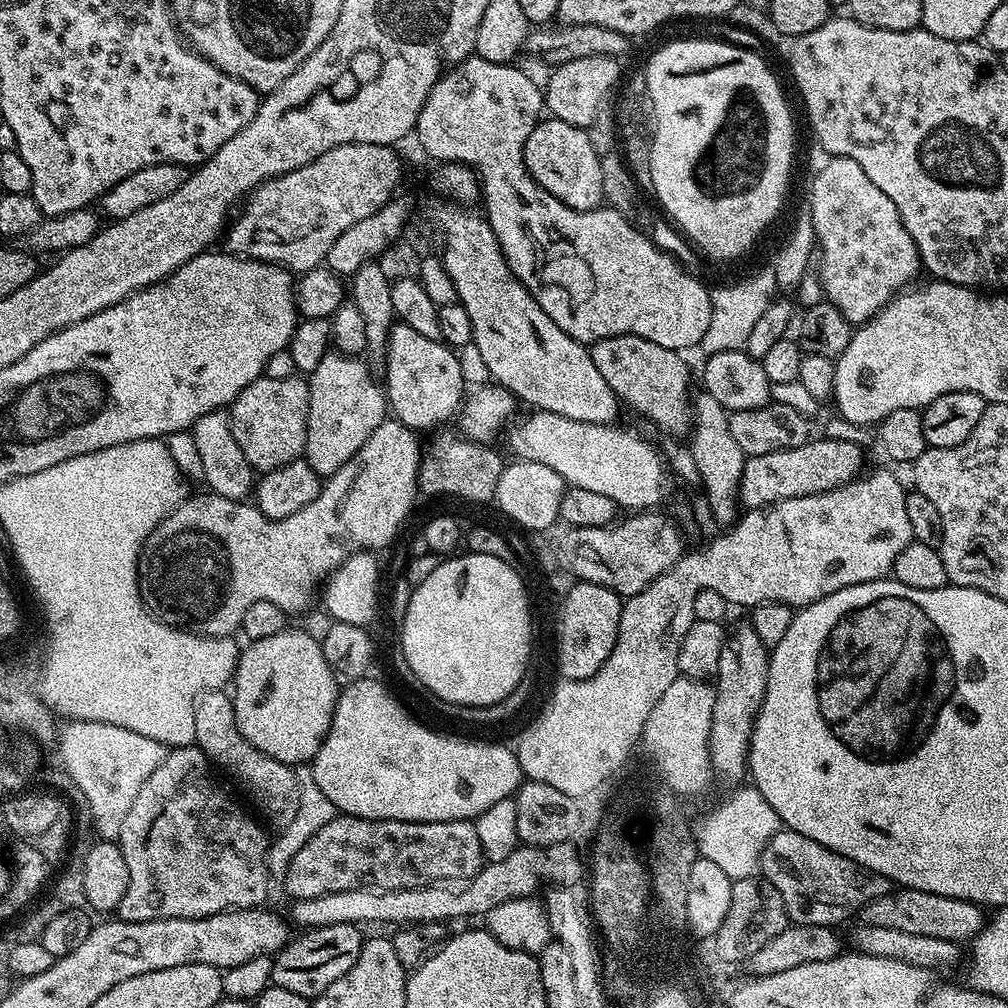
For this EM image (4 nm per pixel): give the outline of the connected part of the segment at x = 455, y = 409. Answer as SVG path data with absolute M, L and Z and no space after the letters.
M393 323L388 343L386 345L386 359L383 361L384 380L382 376L382 387L386 393L386 399L391 415L400 423L413 430L420 428L439 429L448 419L455 417L459 413L465 399L464 392L464 368L460 365L460 360L449 345L442 339L426 338L426 334L418 334L414 326Z

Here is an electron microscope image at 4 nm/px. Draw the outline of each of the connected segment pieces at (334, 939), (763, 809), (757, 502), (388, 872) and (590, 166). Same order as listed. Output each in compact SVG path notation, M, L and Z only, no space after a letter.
M335 924L321 928L309 928L301 931L300 936L293 935L288 943L272 956L272 983L282 986L282 990L291 990L293 994L302 994L314 998L335 982L358 962L358 954L366 939L365 933L354 924Z
M746 785L734 793L730 800L716 809L699 828L696 834L699 855L717 863L726 876L733 880L759 875L761 855L769 839L776 833L772 828L774 808L761 796L753 785Z
M809 438L802 446L790 450L774 450L774 454L758 454L745 459L740 479L740 504L745 509L765 508L786 498L802 498L829 492L843 484L851 484L861 475L864 464L863 447L854 442Z
M338 814L288 864L282 887L292 900L318 898L322 894L334 894L355 888L384 888L406 890L421 888L427 884L441 884L443 880L466 881L484 867L482 842L478 842L478 830L470 820L367 820L361 816Z
M544 118L536 123L534 130L526 138L524 147L528 173L538 182L538 186L542 186L547 192L554 194L554 198L579 212L594 210L605 203L601 153L596 152L591 138L593 139L585 129L570 126L570 122Z

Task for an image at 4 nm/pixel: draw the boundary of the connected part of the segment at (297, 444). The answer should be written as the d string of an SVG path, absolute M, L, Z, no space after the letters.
M300 374L290 378L263 375L236 395L228 412L230 430L234 432L234 442L238 442L242 454L246 454L246 462L250 462L257 473L278 470L278 466L286 466L303 457L309 402L308 382Z

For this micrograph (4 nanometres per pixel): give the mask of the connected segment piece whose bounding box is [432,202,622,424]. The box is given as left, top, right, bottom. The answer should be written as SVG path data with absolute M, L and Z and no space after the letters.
M440 202L432 212L432 224L444 239L442 259L446 274L454 282L456 300L470 314L472 344L493 376L517 401L533 404L533 409L553 412L578 422L616 424L621 401L598 374L591 351L579 344L518 282L508 269L498 238L479 211L455 202Z

